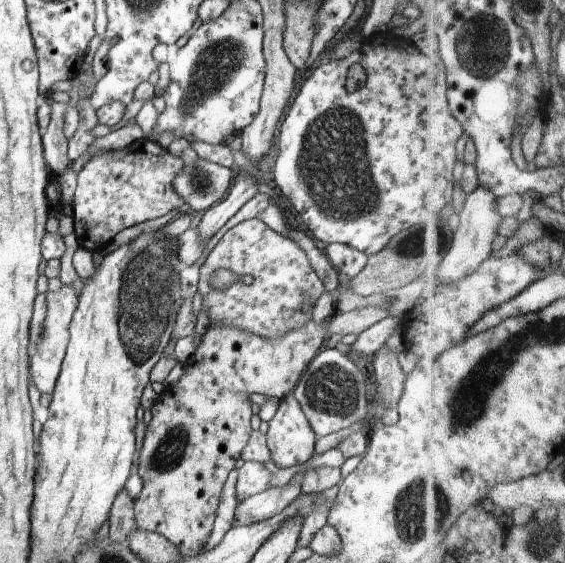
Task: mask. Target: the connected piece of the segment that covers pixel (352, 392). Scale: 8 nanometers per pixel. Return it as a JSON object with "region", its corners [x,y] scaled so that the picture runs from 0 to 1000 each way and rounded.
{"region":[[[570,618],[531,664],[529,679],[517,698],[558,773],[570,776],[614,760],[646,741],[655,742],[657,723],[650,716],[651,677],[642,657],[616,638],[614,631],[595,618]]]}

